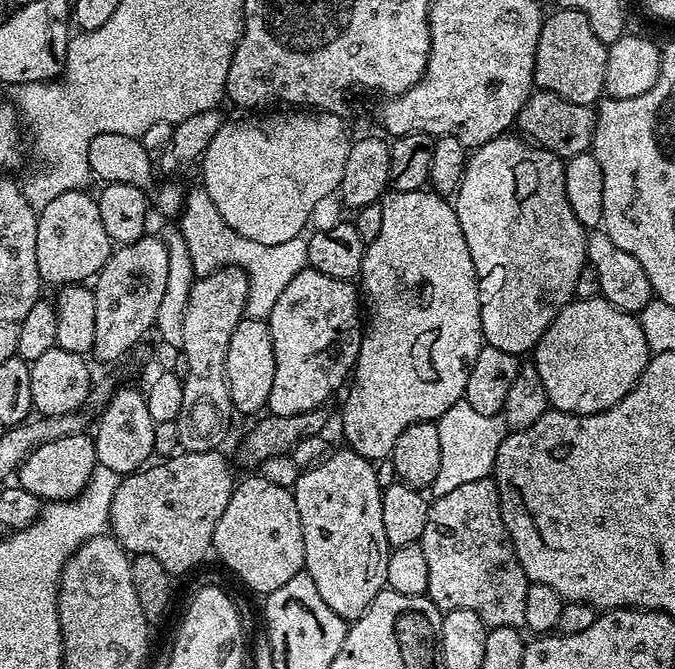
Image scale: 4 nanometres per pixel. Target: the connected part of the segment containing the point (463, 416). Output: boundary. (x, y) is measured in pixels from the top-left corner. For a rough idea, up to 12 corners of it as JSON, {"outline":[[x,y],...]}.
{"outline":[[464,399],[435,421],[433,497],[493,475],[510,429]]}

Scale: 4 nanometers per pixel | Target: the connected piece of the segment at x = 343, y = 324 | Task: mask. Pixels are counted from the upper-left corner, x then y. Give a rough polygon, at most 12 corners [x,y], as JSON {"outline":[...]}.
{"outline":[[298,273],[270,312],[267,411],[327,405],[355,369],[353,281]]}

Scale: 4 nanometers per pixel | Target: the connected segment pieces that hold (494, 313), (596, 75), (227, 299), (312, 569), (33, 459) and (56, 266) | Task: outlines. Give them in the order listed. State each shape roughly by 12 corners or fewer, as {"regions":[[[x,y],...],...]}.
{"regions":[[[519,135],[454,193],[484,338],[531,353],[576,295],[565,161]],[[586,14],[545,15],[535,87],[595,105],[608,49]],[[224,267],[189,292],[190,362],[176,418],[186,452],[215,452],[232,428],[230,334],[248,276]],[[347,446],[294,489],[303,571],[357,620],[388,583],[377,465]],[[91,435],[38,446],[16,469],[22,490],[71,502],[98,467]],[[96,196],[39,209],[45,285],[91,281],[114,250]]]}

